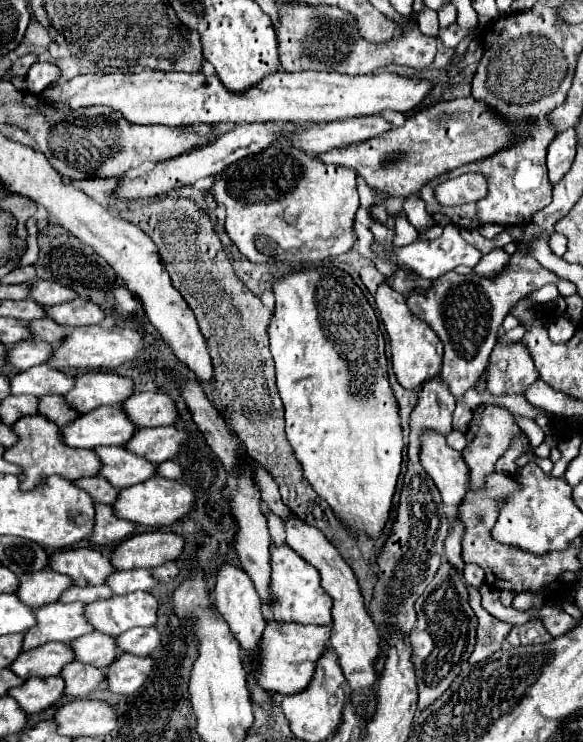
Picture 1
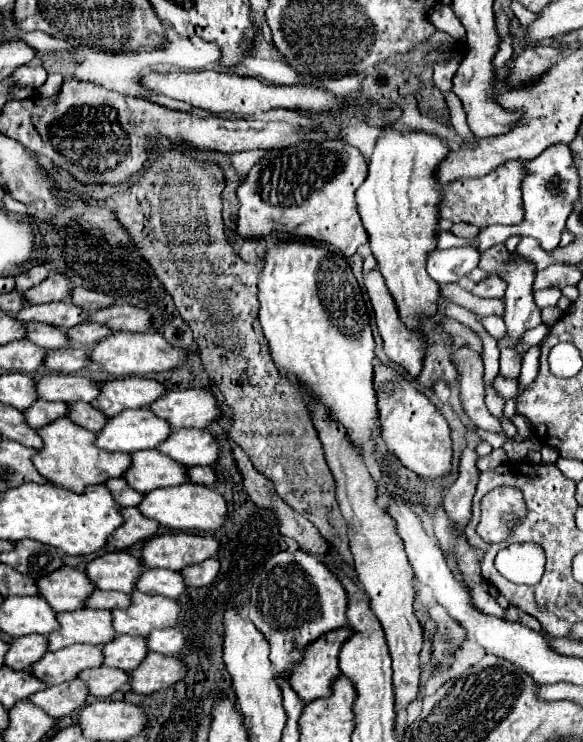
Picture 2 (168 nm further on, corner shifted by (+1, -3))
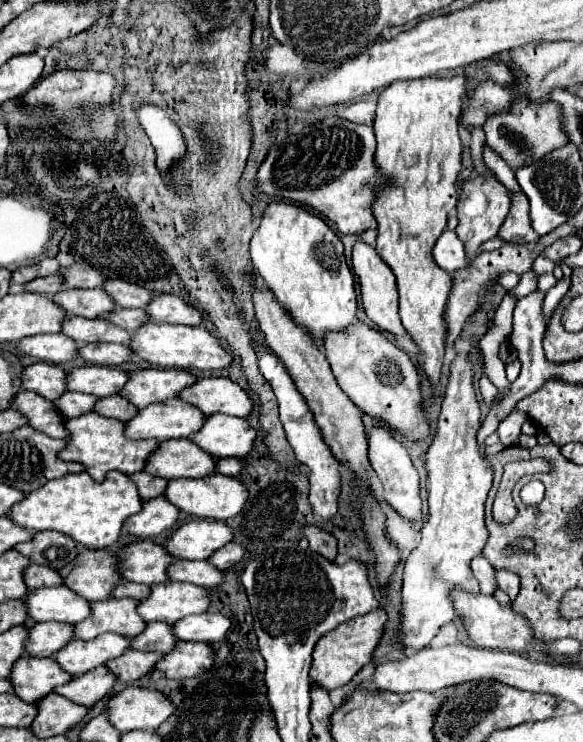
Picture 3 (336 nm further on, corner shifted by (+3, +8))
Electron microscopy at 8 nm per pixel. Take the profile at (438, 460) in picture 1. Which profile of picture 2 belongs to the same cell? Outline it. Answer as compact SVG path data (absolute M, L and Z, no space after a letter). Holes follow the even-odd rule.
M374 362L374 390L378 406L380 440L400 458L400 462L422 478L442 478L452 468L452 440L450 428L440 410L424 396L412 380L404 378L392 364Z

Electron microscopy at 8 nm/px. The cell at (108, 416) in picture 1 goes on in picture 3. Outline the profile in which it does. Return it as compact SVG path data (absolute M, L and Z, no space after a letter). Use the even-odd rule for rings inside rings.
M170 399L140 409L126 425L124 433L132 439L180 439L198 431L204 423L204 413L186 405L182 399Z

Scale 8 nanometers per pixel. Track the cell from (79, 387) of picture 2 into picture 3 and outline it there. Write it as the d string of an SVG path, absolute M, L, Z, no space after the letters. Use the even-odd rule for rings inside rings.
M74 367L66 373L66 389L68 391L82 391L96 397L108 397L118 393L126 383L128 373L118 371L114 367Z

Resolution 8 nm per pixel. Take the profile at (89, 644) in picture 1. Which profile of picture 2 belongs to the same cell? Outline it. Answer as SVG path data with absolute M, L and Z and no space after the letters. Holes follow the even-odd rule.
M120 634L104 646L104 664L132 672L148 654L148 640L144 636Z

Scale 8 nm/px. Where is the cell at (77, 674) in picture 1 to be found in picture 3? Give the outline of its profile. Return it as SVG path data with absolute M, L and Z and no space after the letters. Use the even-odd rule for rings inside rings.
M128 649L122 657L116 657L114 661L106 663L106 667L118 677L120 683L132 683L150 673L160 657L162 653L144 653Z

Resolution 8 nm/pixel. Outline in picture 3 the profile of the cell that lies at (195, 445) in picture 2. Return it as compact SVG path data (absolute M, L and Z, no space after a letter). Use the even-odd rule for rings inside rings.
M208 415L206 425L202 425L202 429L188 439L216 459L244 457L252 449L256 429L240 417Z

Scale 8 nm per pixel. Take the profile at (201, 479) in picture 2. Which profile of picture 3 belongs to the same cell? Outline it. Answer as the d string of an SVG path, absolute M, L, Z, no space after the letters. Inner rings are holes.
M218 459L216 471L222 475L238 475L242 469L242 459Z

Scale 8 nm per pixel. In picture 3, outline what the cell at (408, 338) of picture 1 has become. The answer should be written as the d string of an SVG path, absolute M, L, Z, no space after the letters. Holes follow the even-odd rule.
M358 241L354 245L354 253L352 253L352 271L360 281L360 295L362 295L362 305L364 311L368 315L368 319L372 319L376 323L378 329L392 333L394 337L406 335L406 331L402 329L398 311L396 311L396 299L398 299L398 291L396 291L396 281L394 281L394 273L392 269L378 257L376 249L372 245L366 245L362 241Z

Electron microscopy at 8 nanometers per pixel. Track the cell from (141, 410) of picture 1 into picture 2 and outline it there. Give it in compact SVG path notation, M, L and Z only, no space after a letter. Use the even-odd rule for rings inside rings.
M204 388L168 392L150 410L174 428L206 428L220 416L216 398Z

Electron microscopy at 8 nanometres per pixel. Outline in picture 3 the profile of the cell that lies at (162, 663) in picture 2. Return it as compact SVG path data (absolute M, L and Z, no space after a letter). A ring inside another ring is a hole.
M178 641L176 647L154 665L154 671L164 673L166 679L186 679L198 677L214 661L214 653L206 643L186 643Z

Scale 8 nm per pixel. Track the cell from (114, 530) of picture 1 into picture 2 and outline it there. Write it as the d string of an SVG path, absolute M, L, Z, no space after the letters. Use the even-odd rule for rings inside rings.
M122 508L124 512L124 524L108 538L108 544L116 550L126 550L132 544L138 544L142 540L152 538L158 532L158 522L146 518L136 508Z

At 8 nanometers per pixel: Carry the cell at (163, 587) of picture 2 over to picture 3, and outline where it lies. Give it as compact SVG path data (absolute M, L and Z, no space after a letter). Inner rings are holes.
M176 559L168 565L170 581L188 581L202 587L214 587L222 583L222 571L214 569L208 561L182 561Z

